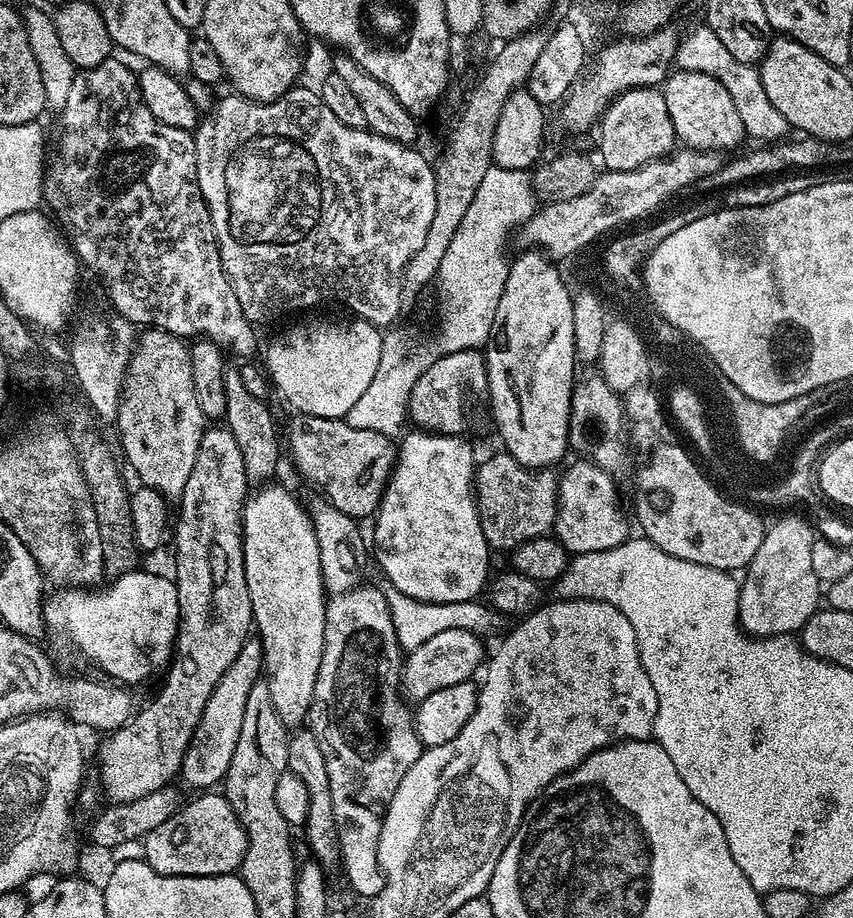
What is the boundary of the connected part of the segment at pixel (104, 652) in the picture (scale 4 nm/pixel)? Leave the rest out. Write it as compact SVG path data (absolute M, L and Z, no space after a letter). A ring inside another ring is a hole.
M136 574L117 576L111 583L99 590L65 588L57 591L57 596L52 596L49 600L47 597L43 601L43 623L49 624L54 631L61 632L86 659L93 660L106 675L113 676L113 678L108 678L124 686L140 684L155 674L156 652L160 652L160 656L164 660L173 659L176 633L180 627L178 590L175 583L170 582L169 577L167 580L164 576L154 577L152 585L148 585L146 577L136 577ZM132 644L136 644L137 650L140 651L140 656L134 657L133 660Z

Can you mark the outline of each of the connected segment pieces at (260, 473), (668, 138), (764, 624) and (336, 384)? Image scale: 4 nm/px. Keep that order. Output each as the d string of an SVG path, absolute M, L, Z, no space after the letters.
M228 366L224 370L226 382L226 414L222 417L223 423L234 434L234 442L238 442L238 450L242 450L242 458L246 462L246 478L249 485L264 486L276 472L282 456L282 436L276 433L276 420L267 408L265 401L254 397L246 390L242 382L239 367Z
M654 86L630 88L617 95L607 105L597 130L598 148L604 164L602 166L611 172L625 172L652 160L663 159L676 146L676 131L670 122L665 96L661 89Z
M786 516L765 529L763 542L749 559L740 588L739 622L747 635L764 639L797 633L819 609L822 584L811 563L815 539L813 525L798 516Z
M359 318L351 322L353 324L296 324L269 346L267 375L275 391L277 388L296 407L297 413L338 420L346 416L362 394L366 394L366 388L378 367L383 335L381 329L370 322Z

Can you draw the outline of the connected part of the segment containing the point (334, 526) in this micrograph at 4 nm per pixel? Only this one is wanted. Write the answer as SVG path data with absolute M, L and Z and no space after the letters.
M319 499L310 504L310 515L318 538L324 591L328 597L324 609L322 662L318 666L307 723L314 738L318 738L318 746L322 746L326 774L330 774L330 798L334 802L334 822L340 839L342 873L358 895L371 898L384 891L384 872L378 862L384 811L388 809L398 782L402 782L406 770L410 770L420 757L422 745L416 733L413 709L408 709L409 705L402 699L402 647L385 593L380 588L356 588L360 576L356 573L356 548L352 544L360 540L360 528L356 525L359 523L342 514L342 510L328 503L327 499Z

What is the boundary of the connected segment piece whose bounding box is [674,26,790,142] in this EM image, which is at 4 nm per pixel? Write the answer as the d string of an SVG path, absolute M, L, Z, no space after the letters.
M700 26L693 32L686 33L684 41L681 39L677 43L674 64L679 71L710 74L714 82L722 82L726 94L730 94L738 109L738 118L742 118L745 133L751 139L753 136L756 142L780 142L789 135L787 132L790 132L790 125L786 118L782 118L782 114L774 110L770 98L766 98L766 92L762 90L759 71L751 64L738 62L738 58L734 58L734 54L730 54L730 50L722 46L722 41L718 39L718 34L714 34L714 30Z

